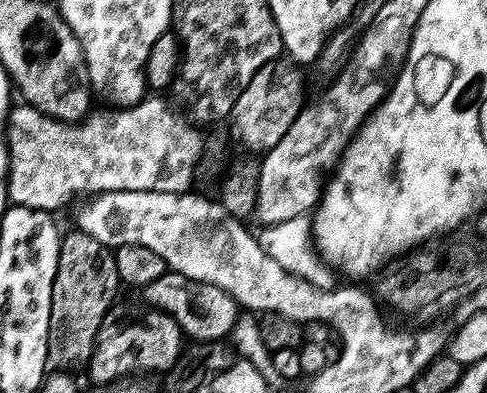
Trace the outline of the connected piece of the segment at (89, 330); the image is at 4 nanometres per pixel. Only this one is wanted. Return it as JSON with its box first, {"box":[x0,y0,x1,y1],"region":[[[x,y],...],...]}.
{"box":[47,228,120,372],"region":[[[78,228],[60,239],[47,337],[47,360],[52,369],[67,372],[90,361],[101,320],[114,307],[120,288],[114,255],[99,241]]]}

